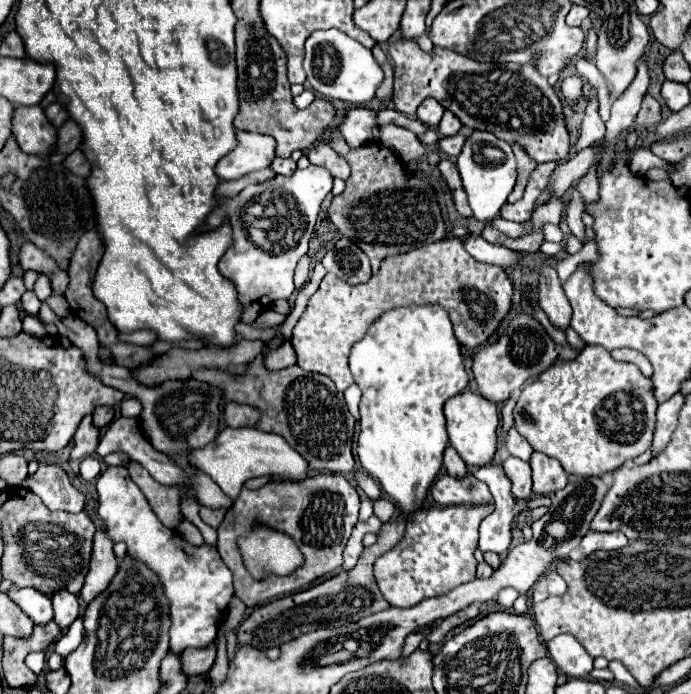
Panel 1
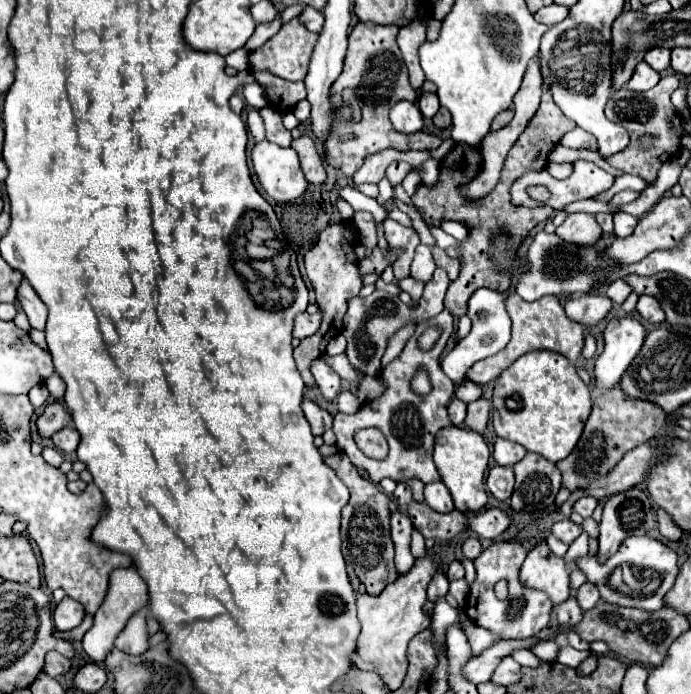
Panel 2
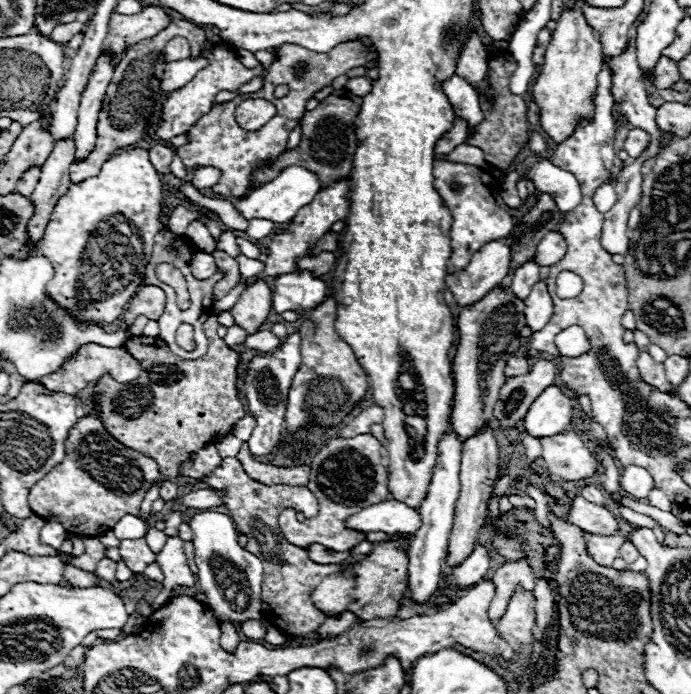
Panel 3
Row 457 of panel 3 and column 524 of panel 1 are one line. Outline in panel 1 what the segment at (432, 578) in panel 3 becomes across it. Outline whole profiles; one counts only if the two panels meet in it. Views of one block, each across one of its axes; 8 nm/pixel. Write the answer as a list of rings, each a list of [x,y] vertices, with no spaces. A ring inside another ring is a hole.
[[[510,428],[508,430],[508,436],[506,436],[506,448],[512,456],[520,458],[520,460],[530,460],[530,454],[534,452],[532,446],[528,444],[528,440],[524,436],[518,434],[516,428]]]

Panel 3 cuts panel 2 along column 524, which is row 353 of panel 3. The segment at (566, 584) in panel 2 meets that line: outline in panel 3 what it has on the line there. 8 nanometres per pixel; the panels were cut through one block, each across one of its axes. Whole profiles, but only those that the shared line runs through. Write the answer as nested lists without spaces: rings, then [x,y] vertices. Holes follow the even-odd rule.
[[[570,326],[556,336],[556,348],[562,356],[576,358],[576,356],[582,356],[584,352],[588,352],[590,342],[580,326]]]

